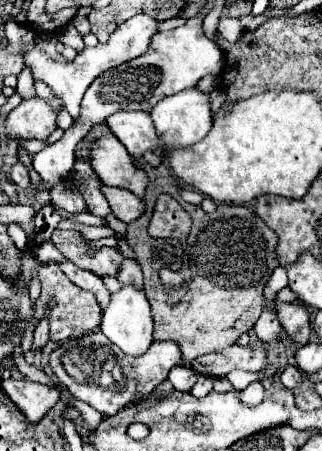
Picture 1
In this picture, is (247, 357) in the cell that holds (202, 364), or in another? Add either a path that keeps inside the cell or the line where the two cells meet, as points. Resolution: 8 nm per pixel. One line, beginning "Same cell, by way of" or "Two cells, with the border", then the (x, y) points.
Same cell, by way of (224, 368)

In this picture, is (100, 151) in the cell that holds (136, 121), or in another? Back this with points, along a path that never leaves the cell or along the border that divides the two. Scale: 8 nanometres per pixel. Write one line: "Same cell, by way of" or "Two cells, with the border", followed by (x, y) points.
Two cells, with the border (105, 121), (111, 132), (117, 137), (117, 140), (125, 146), (127, 152), (136, 162)

